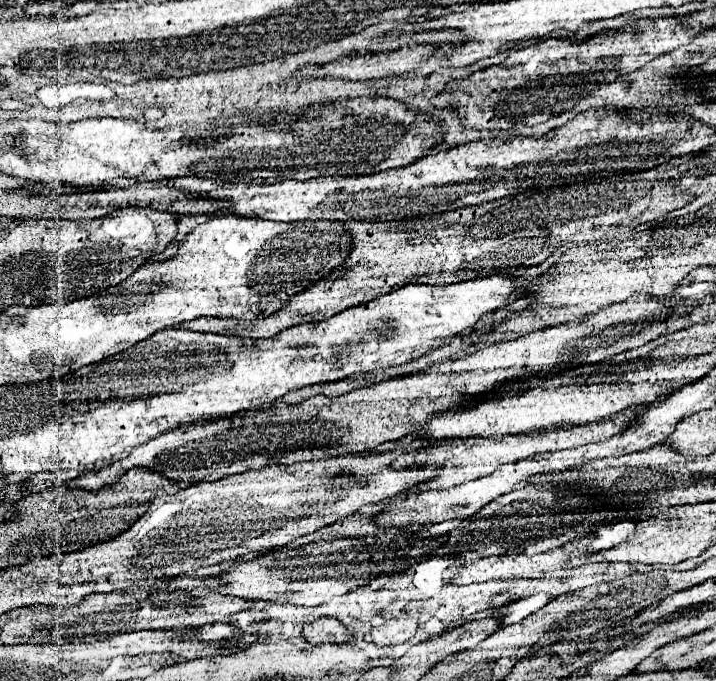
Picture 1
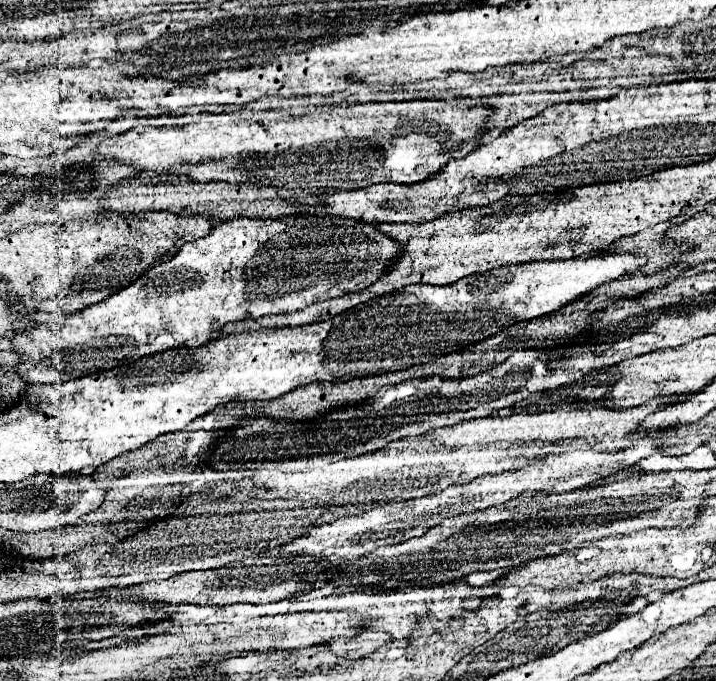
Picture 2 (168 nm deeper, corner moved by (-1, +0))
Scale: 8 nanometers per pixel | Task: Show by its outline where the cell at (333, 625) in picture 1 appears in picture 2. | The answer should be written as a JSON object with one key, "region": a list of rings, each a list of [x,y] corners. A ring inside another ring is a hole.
{"region":[[[363,631],[355,639],[333,639],[333,641],[329,641],[327,647],[331,653],[335,653],[339,657],[363,659],[363,657],[369,657],[371,653],[375,653],[381,645],[385,645],[389,641],[391,641],[391,637],[383,631]]]}

